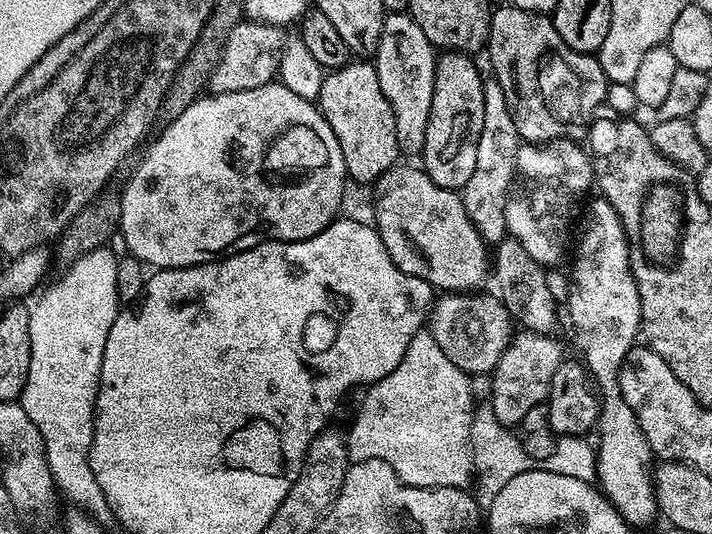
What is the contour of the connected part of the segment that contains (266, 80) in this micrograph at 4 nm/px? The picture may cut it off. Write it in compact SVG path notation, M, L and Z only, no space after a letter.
M244 18L240 24L234 26L233 32L226 38L221 60L214 66L208 79L207 91L212 94L241 92L273 83L277 79L285 39L286 32L283 27Z

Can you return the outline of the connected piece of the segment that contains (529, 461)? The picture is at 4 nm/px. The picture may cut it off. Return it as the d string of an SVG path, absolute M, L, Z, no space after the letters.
M480 403L475 407L471 420L472 438L472 493L477 507L487 510L494 499L502 492L507 482L516 478L518 474L531 471L534 461L529 449L511 433L507 425L498 422L491 403Z

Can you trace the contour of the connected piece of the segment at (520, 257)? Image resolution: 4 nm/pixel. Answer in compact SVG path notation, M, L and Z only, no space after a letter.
M505 236L495 245L492 256L492 276L498 286L498 298L508 310L509 316L521 329L529 332L551 333L556 324L557 302L547 288L546 270L531 258L522 244L509 236Z

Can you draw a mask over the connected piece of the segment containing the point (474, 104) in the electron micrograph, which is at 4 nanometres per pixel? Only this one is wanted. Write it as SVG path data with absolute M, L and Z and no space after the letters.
M444 52L436 62L434 96L430 98L430 118L426 122L426 142L422 149L422 167L433 182L443 188L463 190L474 174L474 162L478 159L478 138L484 121L484 81L471 55L462 52Z

